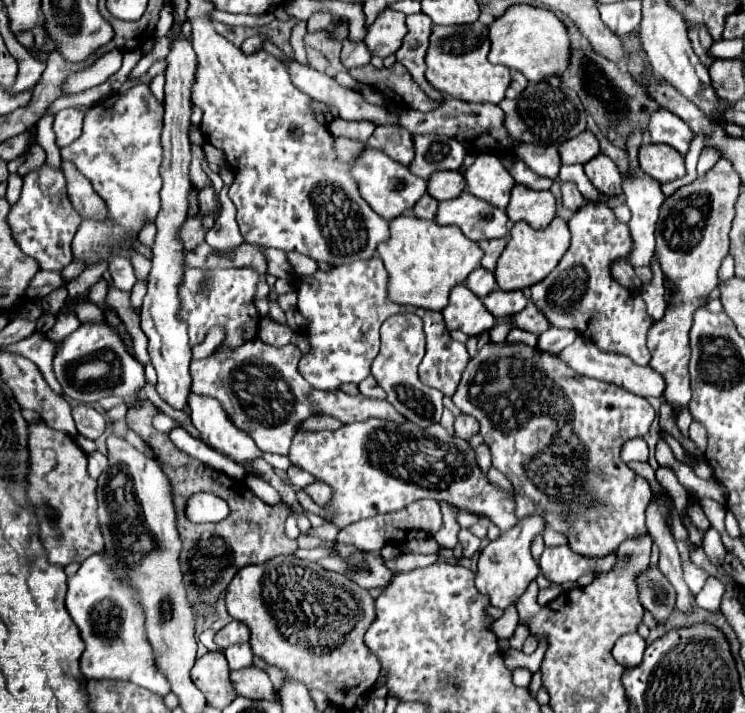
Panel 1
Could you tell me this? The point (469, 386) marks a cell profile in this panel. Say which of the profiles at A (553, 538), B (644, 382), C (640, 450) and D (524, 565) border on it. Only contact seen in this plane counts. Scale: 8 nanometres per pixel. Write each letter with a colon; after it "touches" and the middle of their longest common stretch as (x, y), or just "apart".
A: touches (559, 532)
B: touches (599, 379)
C: touches (621, 447)
D: touches (538, 515)

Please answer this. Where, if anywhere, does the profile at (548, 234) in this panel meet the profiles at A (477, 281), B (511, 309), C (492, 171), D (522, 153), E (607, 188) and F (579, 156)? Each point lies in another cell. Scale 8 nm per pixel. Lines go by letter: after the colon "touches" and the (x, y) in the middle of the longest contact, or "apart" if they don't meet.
A: touches (495, 279)
B: touches (508, 290)
C: apart
D: apart
E: apart
F: apart

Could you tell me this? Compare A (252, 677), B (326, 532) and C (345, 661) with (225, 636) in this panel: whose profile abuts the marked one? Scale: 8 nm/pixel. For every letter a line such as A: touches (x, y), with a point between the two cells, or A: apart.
A: apart
B: apart
C: touches (247, 628)

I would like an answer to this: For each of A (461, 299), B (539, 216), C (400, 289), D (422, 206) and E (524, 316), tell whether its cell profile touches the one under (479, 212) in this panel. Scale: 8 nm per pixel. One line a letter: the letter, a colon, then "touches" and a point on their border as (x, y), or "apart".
A: apart
B: touches (507, 216)
C: touches (459, 230)
D: touches (436, 210)
E: apart

